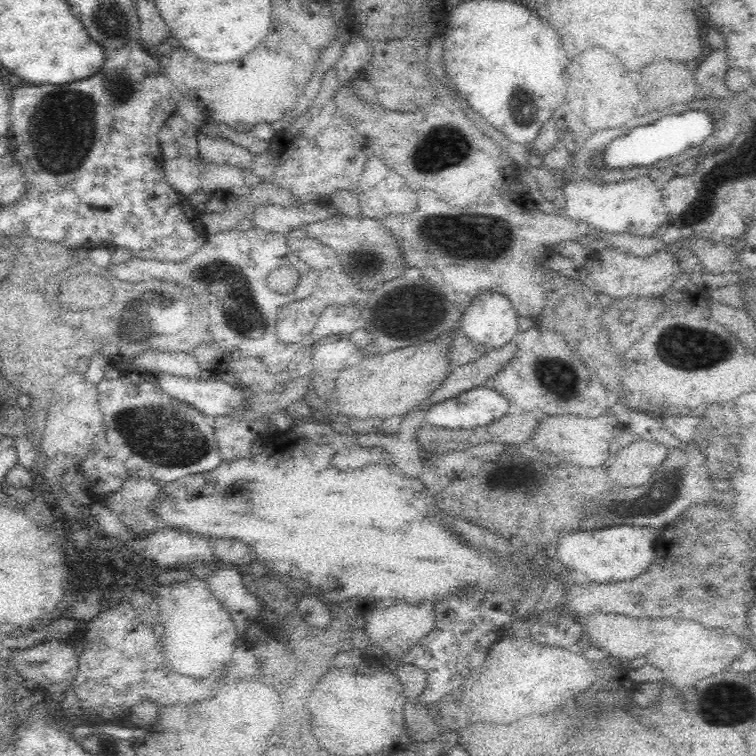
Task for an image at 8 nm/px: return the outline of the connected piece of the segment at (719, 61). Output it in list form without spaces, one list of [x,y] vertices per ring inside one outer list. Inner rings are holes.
[[[720,49],[718,52],[712,52],[700,64],[700,68],[695,70],[697,84],[706,96],[714,96],[714,98],[732,98],[734,96],[724,83],[724,76],[726,76],[729,66],[726,51]]]

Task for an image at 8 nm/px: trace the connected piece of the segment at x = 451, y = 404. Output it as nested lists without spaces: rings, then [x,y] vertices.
[[[481,386],[436,403],[425,412],[425,422],[452,430],[483,427],[501,419],[510,404],[508,397]]]

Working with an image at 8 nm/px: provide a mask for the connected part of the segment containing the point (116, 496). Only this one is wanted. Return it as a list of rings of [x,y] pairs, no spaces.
[[[136,475],[128,477],[118,490],[98,496],[94,501],[114,512],[132,534],[143,536],[158,528],[158,518],[150,512],[161,490],[158,482]]]

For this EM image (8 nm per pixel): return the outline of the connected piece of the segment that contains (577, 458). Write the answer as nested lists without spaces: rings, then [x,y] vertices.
[[[541,414],[536,430],[529,436],[528,442],[536,446],[540,452],[552,452],[568,462],[580,462],[580,466],[598,466],[608,458],[608,442],[612,440],[612,426],[608,424],[610,415],[604,414],[598,418],[580,418],[580,416],[548,416]]]

